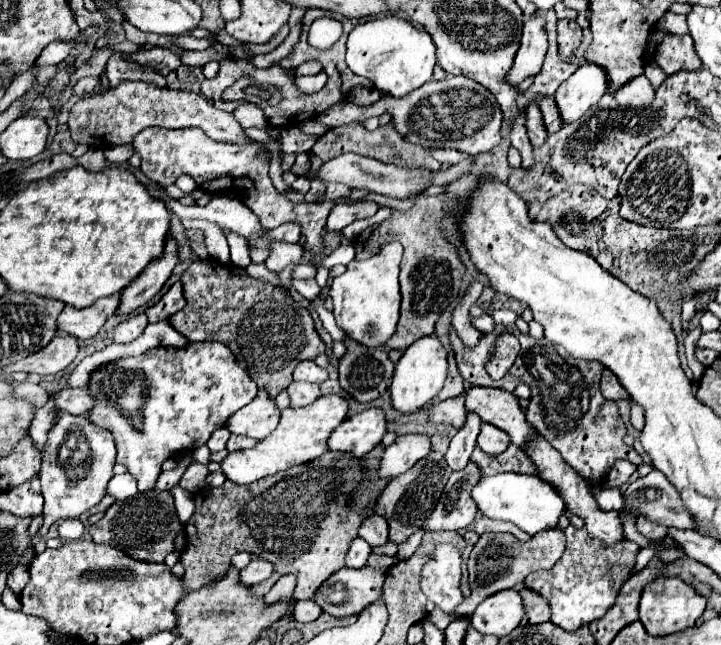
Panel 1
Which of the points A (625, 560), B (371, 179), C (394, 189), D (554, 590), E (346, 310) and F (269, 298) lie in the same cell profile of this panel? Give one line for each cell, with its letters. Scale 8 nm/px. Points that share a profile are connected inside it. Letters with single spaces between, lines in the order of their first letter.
A D
B C
E
F

